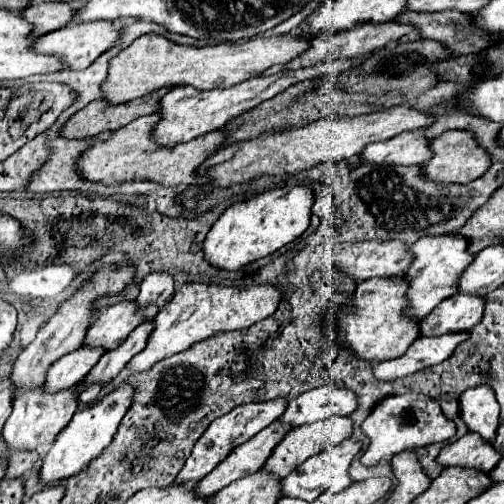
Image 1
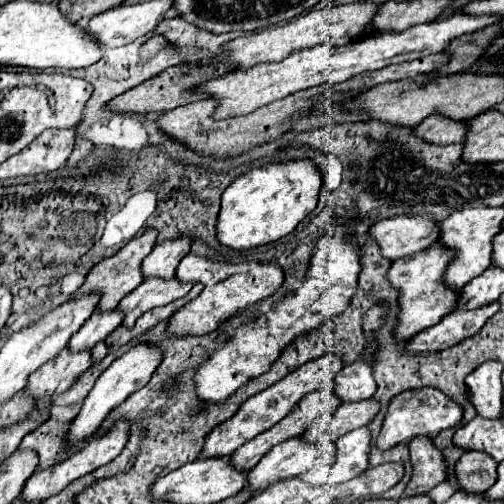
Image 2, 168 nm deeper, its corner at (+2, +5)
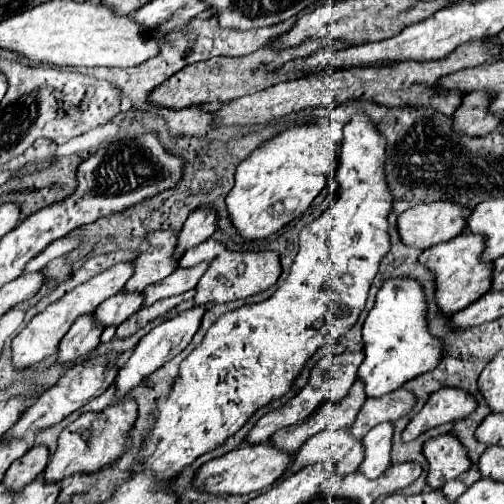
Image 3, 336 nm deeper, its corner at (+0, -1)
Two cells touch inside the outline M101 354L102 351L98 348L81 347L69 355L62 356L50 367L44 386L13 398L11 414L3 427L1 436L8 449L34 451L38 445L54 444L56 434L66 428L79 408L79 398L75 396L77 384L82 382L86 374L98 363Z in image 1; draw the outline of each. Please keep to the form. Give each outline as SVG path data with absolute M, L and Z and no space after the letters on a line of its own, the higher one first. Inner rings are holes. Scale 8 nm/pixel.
M98 348L77 349L62 356L50 367L44 383L45 393L63 392L82 382L86 374L98 363L102 351Z
M77 386L63 392L45 393L45 387L33 389L23 396L13 398L11 414L2 430L2 438L8 449L34 451L38 445L54 444L56 434L66 425L79 408L79 398L75 396Z

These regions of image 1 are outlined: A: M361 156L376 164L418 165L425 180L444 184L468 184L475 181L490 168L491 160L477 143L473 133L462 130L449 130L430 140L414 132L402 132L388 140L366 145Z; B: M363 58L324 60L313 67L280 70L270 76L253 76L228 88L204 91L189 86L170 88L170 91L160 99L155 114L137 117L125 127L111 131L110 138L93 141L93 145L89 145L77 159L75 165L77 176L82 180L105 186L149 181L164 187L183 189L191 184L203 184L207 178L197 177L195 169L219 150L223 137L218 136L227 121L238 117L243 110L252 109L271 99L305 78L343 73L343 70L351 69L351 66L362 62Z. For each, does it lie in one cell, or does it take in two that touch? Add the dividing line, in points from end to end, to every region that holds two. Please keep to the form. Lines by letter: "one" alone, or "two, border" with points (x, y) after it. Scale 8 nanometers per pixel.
A: two, border (429, 140), (426, 146), (430, 155), (421, 167)
B: two, border (156, 114), (157, 120), (150, 135), (163, 147), (171, 148), (211, 130), (220, 131)

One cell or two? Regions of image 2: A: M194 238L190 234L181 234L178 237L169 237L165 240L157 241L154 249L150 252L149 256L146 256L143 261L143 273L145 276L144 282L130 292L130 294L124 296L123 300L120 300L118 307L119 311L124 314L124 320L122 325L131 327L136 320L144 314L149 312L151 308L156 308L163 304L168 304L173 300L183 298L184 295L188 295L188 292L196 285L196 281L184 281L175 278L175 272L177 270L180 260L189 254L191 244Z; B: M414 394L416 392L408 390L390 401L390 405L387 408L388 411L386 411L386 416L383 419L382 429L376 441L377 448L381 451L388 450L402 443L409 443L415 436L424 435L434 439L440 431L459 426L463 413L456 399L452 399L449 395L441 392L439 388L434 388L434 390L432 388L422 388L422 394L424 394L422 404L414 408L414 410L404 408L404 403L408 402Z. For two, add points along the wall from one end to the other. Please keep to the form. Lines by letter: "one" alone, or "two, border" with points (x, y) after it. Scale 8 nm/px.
A: two, border (174, 277), (163, 279), (159, 276), (149, 276), (145, 278)
B: one

